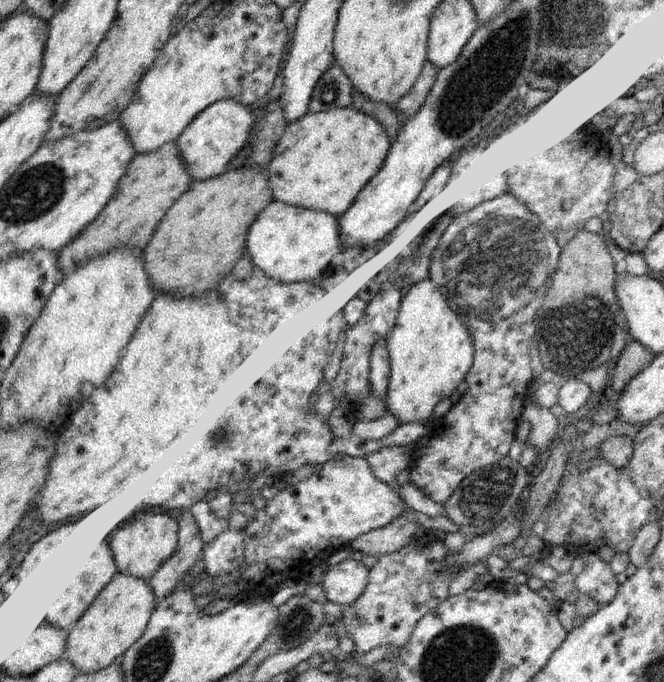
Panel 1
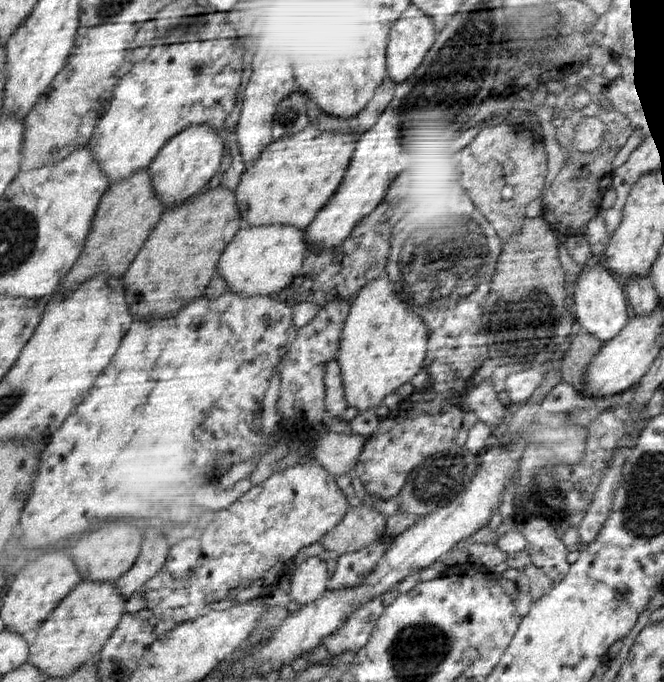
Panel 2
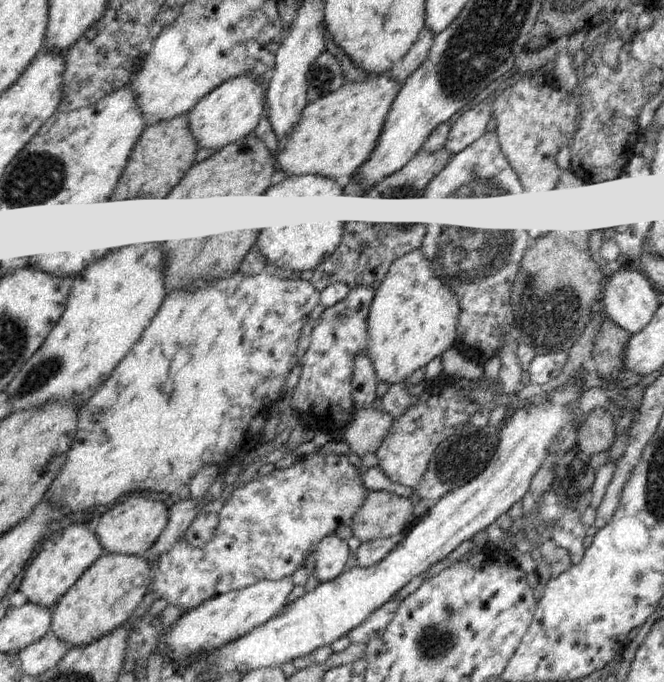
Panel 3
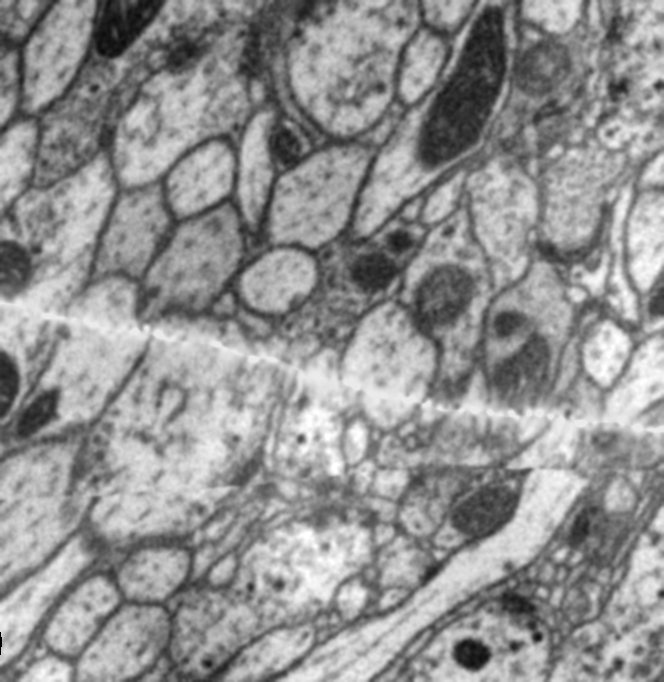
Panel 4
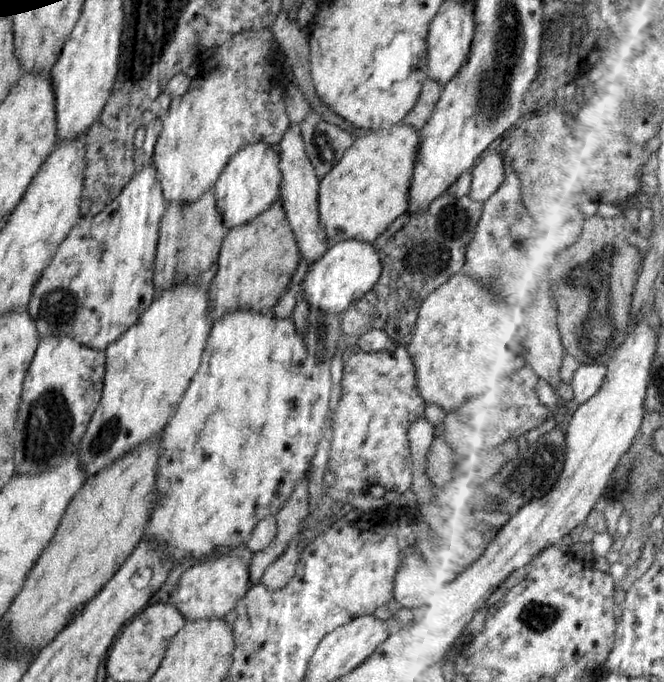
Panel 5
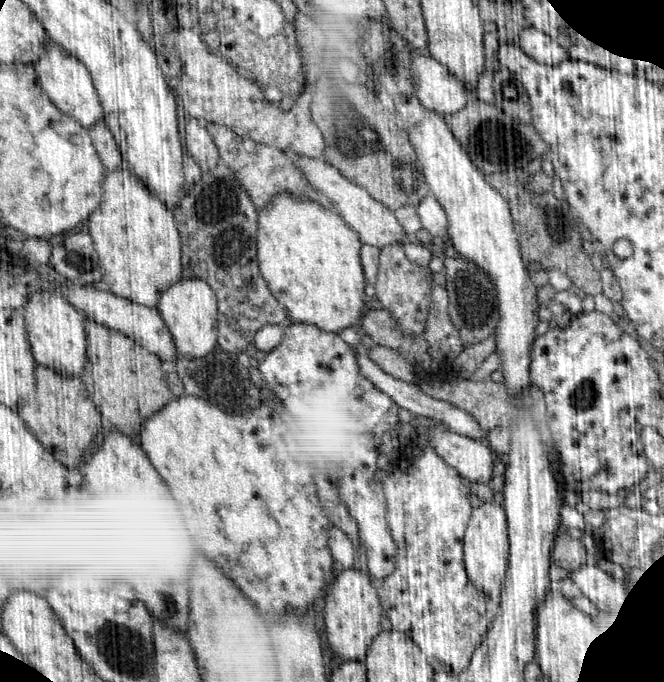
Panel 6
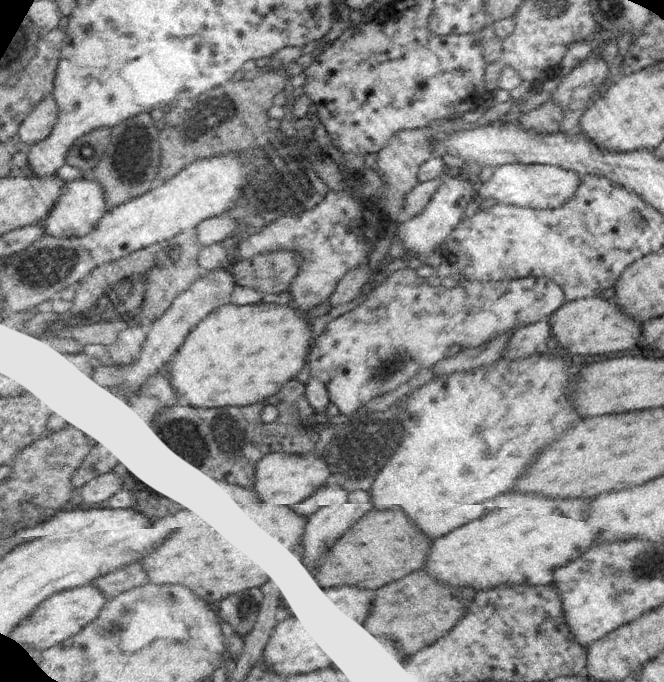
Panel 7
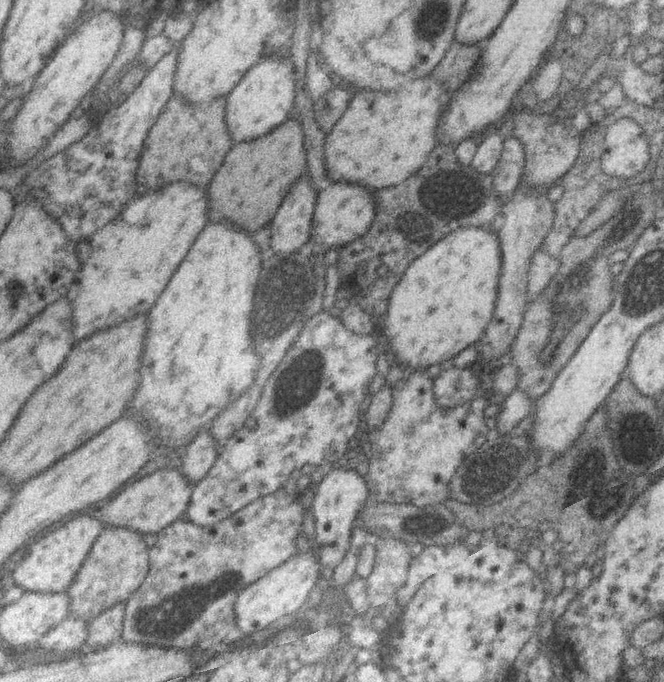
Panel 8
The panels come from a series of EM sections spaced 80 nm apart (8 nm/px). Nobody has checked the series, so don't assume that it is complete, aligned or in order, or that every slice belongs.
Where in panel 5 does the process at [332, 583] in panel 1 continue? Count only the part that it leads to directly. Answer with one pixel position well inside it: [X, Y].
[416, 584]

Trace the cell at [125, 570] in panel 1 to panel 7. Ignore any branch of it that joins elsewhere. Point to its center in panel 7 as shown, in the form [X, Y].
[588, 325]

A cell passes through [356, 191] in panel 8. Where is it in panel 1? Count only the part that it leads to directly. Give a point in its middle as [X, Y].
[289, 244]

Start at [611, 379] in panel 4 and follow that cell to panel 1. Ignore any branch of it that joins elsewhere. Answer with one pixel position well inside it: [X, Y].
[646, 300]

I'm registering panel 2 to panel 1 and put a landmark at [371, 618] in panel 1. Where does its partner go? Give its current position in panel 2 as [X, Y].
[336, 617]

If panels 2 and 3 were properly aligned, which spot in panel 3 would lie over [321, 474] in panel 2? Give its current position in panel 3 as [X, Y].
[346, 457]

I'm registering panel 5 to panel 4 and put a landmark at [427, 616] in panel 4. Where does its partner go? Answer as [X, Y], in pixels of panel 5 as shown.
[489, 586]

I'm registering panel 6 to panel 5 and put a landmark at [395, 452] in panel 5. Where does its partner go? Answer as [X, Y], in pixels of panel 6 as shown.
[362, 395]

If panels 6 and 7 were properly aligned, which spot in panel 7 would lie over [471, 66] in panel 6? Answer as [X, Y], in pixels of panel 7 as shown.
[59, 186]

